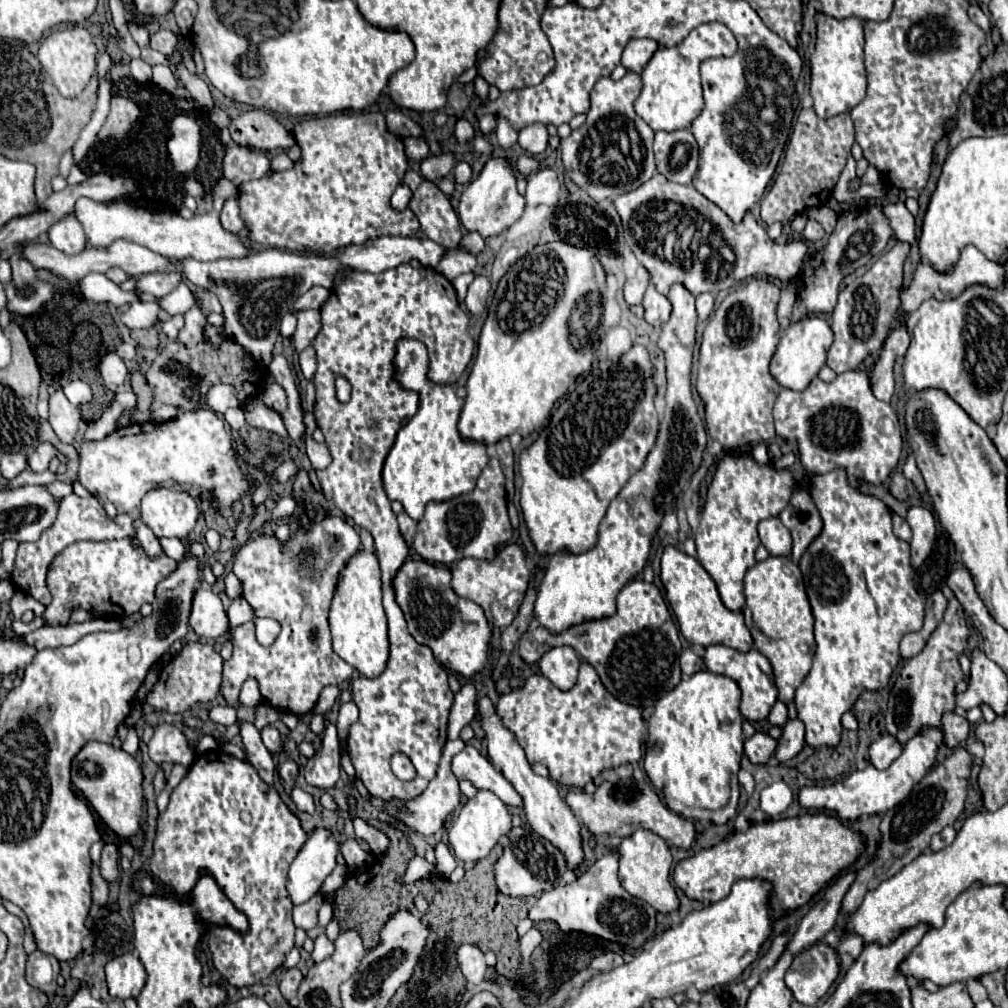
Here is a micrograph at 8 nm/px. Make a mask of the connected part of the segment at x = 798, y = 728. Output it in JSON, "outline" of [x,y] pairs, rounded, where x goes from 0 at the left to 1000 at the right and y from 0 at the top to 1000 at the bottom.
{"outline":[[[788,712],[776,722],[776,732],[770,742],[770,754],[772,756],[786,754],[798,742],[798,738],[800,738],[798,736],[798,716]]]}

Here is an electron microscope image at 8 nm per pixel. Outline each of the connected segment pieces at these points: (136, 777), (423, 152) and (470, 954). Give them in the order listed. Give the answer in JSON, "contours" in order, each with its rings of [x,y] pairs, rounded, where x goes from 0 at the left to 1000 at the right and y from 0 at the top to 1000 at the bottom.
{"contours":[[[[87,736],[71,754],[71,778],[81,786],[111,825],[121,831],[135,827],[141,810],[141,766],[127,746],[113,742],[111,738]]],[[[401,137],[401,147],[403,147],[403,155],[409,159],[421,159],[426,155],[427,148],[425,143],[419,137]]],[[[460,937],[452,944],[452,952],[454,952],[458,966],[466,974],[466,978],[476,976],[480,972],[480,964],[482,964],[484,958],[482,958],[482,952],[480,952],[480,944],[476,940]]]]}

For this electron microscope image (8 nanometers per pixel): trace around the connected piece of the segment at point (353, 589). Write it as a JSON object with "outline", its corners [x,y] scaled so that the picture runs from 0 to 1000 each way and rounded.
{"outline":[[[359,526],[357,536],[359,536],[357,544],[353,546],[353,550],[345,554],[343,562],[337,565],[325,617],[327,617],[331,647],[339,655],[343,655],[347,661],[351,661],[357,669],[369,673],[369,671],[375,671],[383,663],[385,621],[383,621],[383,609],[379,603],[377,562],[375,562],[369,530]]]}

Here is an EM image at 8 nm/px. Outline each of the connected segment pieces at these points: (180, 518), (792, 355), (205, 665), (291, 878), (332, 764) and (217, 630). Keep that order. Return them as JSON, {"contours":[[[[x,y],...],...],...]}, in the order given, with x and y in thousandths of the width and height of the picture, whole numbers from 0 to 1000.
{"contours":[[[[165,484],[149,486],[141,494],[141,518],[157,534],[185,534],[196,516],[194,496]]],[[[800,313],[794,319],[786,319],[784,325],[776,331],[770,351],[764,359],[764,371],[772,377],[774,383],[780,383],[784,387],[798,387],[806,375],[810,375],[812,367],[819,361],[821,345],[825,343],[827,331],[819,317],[812,313]]],[[[187,637],[181,643],[181,649],[177,649],[159,669],[157,679],[147,688],[145,696],[151,698],[157,704],[175,708],[183,706],[194,698],[210,696],[216,688],[220,677],[220,651],[215,648],[211,641],[200,637]]],[[[312,821],[310,827],[306,827],[306,833],[286,863],[284,881],[292,897],[302,897],[315,887],[317,877],[333,859],[335,845],[337,837],[327,823]]],[[[327,718],[317,744],[304,756],[304,776],[315,782],[329,782],[337,772],[337,734],[333,720]]],[[[194,583],[190,593],[188,621],[196,631],[218,633],[226,627],[226,611],[220,605],[218,593],[204,583]]]]}

